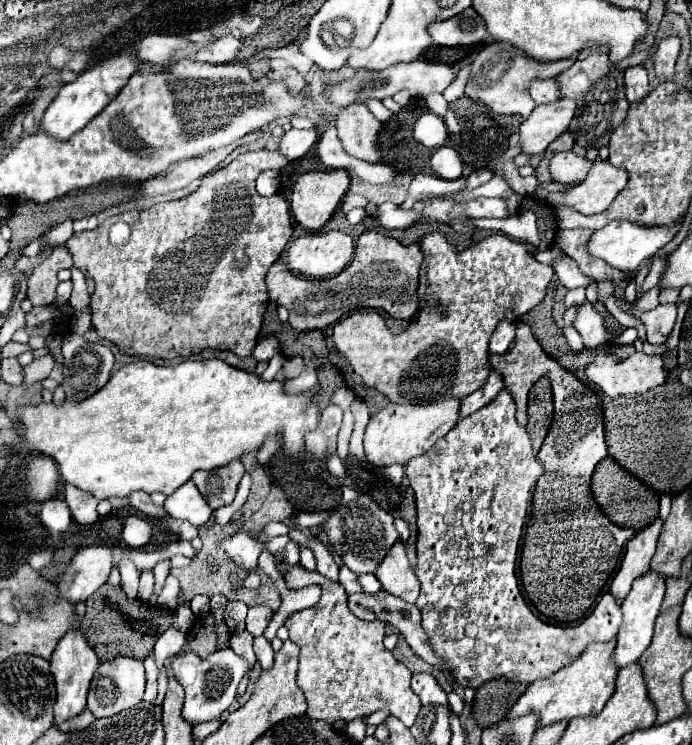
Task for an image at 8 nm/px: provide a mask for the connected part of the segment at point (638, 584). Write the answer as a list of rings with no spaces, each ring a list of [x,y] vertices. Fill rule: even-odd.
[[[644,573],[638,579],[634,579],[632,583],[632,591],[628,593],[628,597],[624,599],[622,605],[622,625],[620,625],[620,633],[618,633],[618,645],[614,651],[614,661],[616,665],[622,669],[634,661],[640,659],[640,655],[648,649],[652,633],[654,633],[654,621],[660,613],[660,605],[664,599],[664,591],[666,591],[666,577],[662,577],[660,573]]]

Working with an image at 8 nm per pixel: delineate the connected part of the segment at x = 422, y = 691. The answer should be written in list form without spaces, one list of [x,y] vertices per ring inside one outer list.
[[[414,673],[412,675],[412,689],[420,697],[422,703],[448,703],[446,691],[430,673]]]

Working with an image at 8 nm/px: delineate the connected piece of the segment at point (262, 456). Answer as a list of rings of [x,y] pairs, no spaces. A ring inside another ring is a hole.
[[[276,435],[276,437],[268,437],[266,443],[260,447],[260,451],[256,453],[256,461],[258,461],[260,465],[264,465],[264,463],[278,451],[280,443],[282,443],[282,437],[280,437],[280,435]]]

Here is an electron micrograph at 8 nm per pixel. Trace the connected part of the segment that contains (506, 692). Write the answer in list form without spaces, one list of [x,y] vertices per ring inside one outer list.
[[[492,679],[478,687],[472,701],[472,715],[476,723],[490,727],[502,721],[526,689],[528,683],[512,683],[508,679]]]

